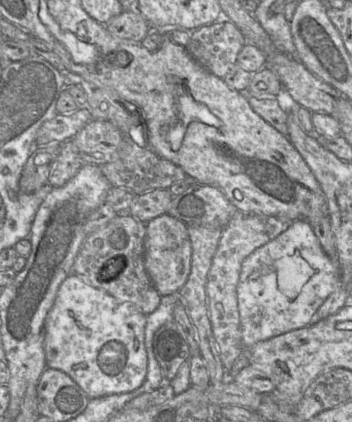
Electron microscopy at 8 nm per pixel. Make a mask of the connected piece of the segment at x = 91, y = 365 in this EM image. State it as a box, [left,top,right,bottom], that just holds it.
[45,274,146,399]

